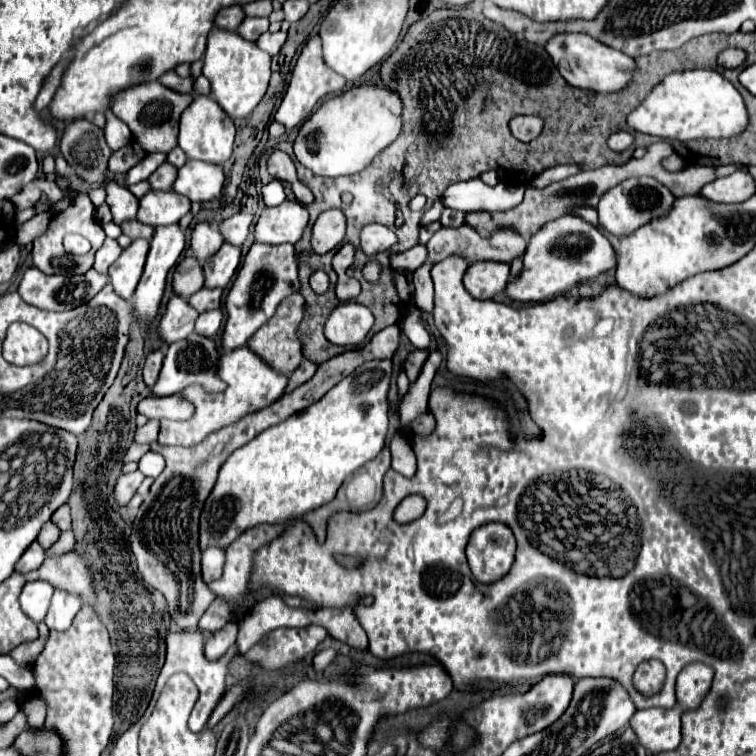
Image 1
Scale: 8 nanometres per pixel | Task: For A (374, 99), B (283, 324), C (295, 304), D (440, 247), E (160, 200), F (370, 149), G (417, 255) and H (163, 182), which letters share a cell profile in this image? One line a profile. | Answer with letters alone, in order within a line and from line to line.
A F
B C
D
E
G
H

